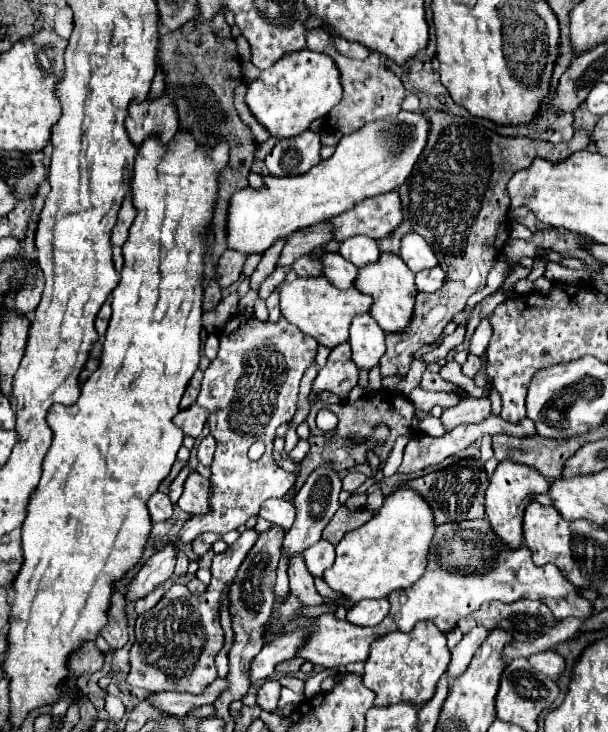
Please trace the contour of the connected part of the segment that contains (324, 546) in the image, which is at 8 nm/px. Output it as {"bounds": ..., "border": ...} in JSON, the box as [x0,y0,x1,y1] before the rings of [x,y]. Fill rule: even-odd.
{"bounds":[304,539,334,577],"border":[[[320,539],[318,543],[314,543],[312,547],[308,547],[308,551],[304,551],[304,561],[306,561],[306,567],[308,571],[314,575],[314,577],[322,577],[322,573],[332,567],[334,563],[334,545],[328,543],[326,539]]]}

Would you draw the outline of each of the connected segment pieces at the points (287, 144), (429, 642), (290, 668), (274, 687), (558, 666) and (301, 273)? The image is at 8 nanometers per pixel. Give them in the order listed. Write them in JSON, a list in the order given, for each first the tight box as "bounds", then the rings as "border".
[{"bounds":[264,129,322,177],"border":[[[308,129],[304,135],[296,135],[296,139],[280,139],[276,147],[266,155],[264,163],[270,175],[276,177],[304,175],[322,161],[320,145],[320,135]]]},{"bounds":[364,621,450,707],"border":[[[420,621],[410,633],[388,633],[372,643],[370,657],[364,663],[364,685],[376,693],[376,707],[400,701],[422,705],[432,699],[448,661],[450,649],[446,645],[446,635],[432,621]]]},{"bounds":[276,657,304,673],"border":[[[294,657],[294,659],[290,659],[290,661],[278,663],[278,665],[276,665],[276,673],[296,673],[296,671],[300,671],[302,663],[304,663],[304,659],[300,659],[300,657]]]},{"bounds":[256,679,280,711],"border":[[[266,679],[266,683],[258,689],[256,703],[262,707],[262,711],[276,711],[280,699],[280,683],[276,679]]]},{"bounds":[528,651,564,677],"border":[[[554,651],[534,653],[534,655],[528,657],[528,663],[536,671],[540,671],[540,673],[544,673],[548,677],[558,677],[564,671],[564,659],[558,653],[554,653]]]},{"bounds":[292,255,322,277],"border":[[[304,255],[298,261],[294,261],[292,269],[298,273],[298,277],[316,277],[316,275],[322,275],[320,263],[310,259],[310,255]]]}]

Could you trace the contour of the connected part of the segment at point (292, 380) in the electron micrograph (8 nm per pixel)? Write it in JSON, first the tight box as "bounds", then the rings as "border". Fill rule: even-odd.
{"bounds":[178,313,318,543],"border":[[[250,313],[234,315],[220,329],[218,337],[218,357],[204,371],[202,391],[196,399],[200,407],[208,409],[210,433],[218,443],[210,477],[210,511],[196,517],[192,515],[184,523],[178,539],[186,543],[192,543],[204,531],[224,535],[242,527],[248,517],[258,515],[266,499],[282,497],[294,485],[296,475],[276,465],[272,457],[272,441],[276,429],[294,417],[300,379],[314,361],[318,349],[316,339],[304,335],[286,319],[280,319],[278,323],[262,323]],[[254,441],[266,445],[260,461],[248,457],[248,449]]]}

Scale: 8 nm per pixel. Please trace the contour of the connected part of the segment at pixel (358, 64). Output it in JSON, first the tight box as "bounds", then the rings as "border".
{"bounds":[306,29,406,135],"border":[[[310,29],[306,33],[306,45],[312,51],[332,55],[332,59],[336,61],[336,65],[340,69],[344,97],[326,117],[326,129],[328,131],[338,131],[342,135],[348,135],[350,131],[356,131],[358,127],[364,127],[364,123],[372,123],[376,119],[384,119],[388,115],[396,115],[402,109],[400,105],[402,105],[402,101],[406,97],[404,83],[394,71],[390,71],[380,61],[380,53],[372,51],[368,55],[368,59],[364,59],[364,61],[348,59],[348,57],[336,53],[336,49],[332,47],[332,41],[330,41],[330,33],[324,31],[324,29]]]}

